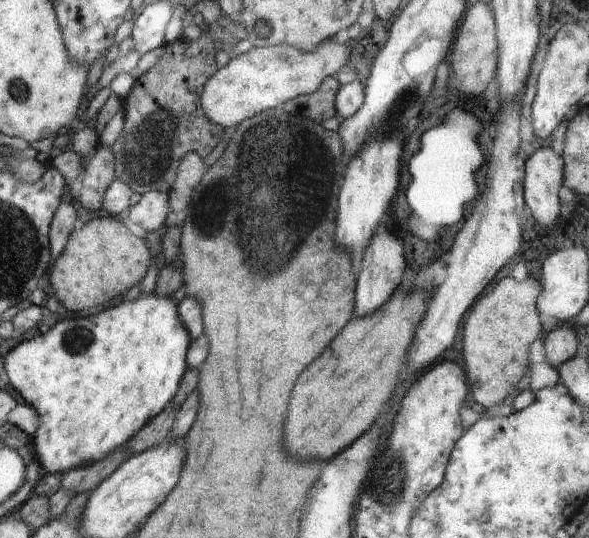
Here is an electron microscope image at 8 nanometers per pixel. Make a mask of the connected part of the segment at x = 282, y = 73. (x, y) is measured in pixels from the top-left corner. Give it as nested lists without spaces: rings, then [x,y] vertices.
[[[323,42],[314,52],[304,52],[285,44],[253,48],[239,56],[233,56],[225,67],[212,75],[211,81],[200,95],[205,115],[213,123],[223,127],[235,127],[237,123],[252,118],[262,111],[281,107],[297,96],[312,94],[320,89],[325,78],[346,65],[349,49],[345,44]]]

